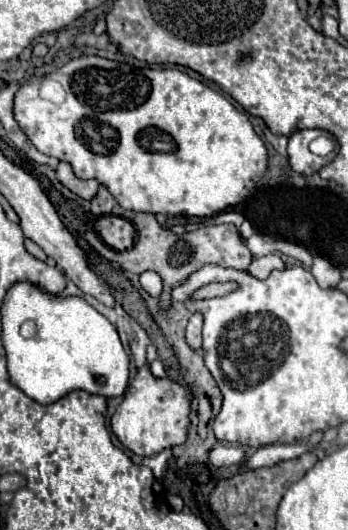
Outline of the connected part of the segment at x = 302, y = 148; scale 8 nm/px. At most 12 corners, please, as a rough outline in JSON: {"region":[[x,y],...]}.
{"region":[[320,129],[290,135],[290,169],[314,175],[330,159],[312,157],[310,143]]}

